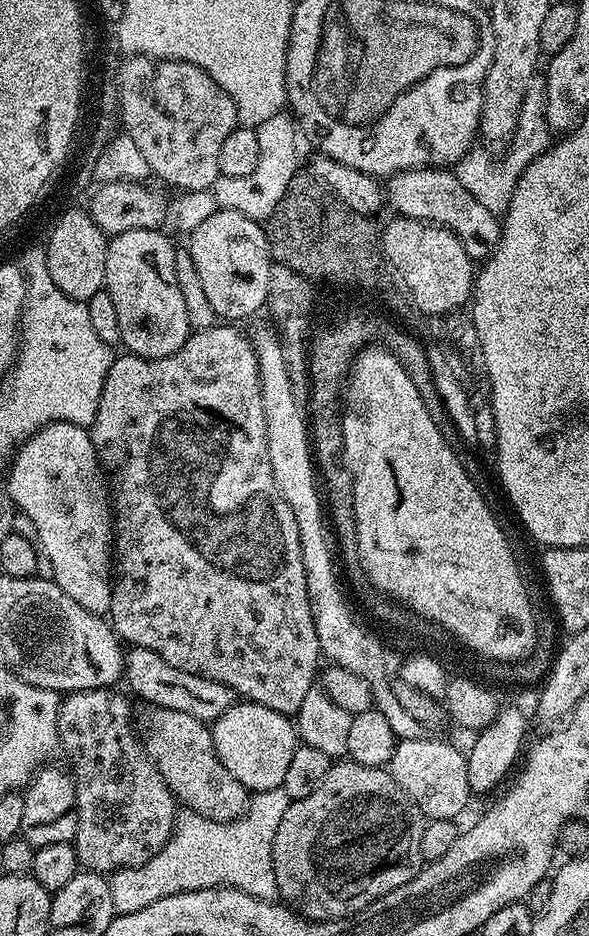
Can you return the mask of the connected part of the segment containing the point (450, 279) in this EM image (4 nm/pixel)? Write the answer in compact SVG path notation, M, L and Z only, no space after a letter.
M397 215L382 228L384 258L391 271L404 283L413 305L429 318L444 316L469 303L474 291L474 261L468 257L462 242L439 224L411 220Z

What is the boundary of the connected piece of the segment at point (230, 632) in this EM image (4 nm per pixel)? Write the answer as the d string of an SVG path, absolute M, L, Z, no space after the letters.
M217 326L195 330L188 335L179 350L166 358L147 360L131 354L117 355L106 374L102 398L98 402L98 414L90 431L96 457L100 459L100 467L104 470L110 489L114 517L114 579L110 623L125 645L154 650L158 658L166 658L170 666L178 666L178 670L186 670L186 674L198 674L214 682L222 682L237 697L291 717L300 709L302 702L313 695L318 680L316 663L322 660L322 653L306 590L298 522L294 522L294 510L290 510L286 498L280 496L274 482L274 470L270 466L256 350L253 341L249 337L247 340L236 328L239 327Z

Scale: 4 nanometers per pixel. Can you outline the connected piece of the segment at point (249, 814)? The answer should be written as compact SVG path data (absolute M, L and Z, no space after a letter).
M281 786L255 793L248 801L248 809L236 820L218 822L197 812L181 811L177 815L171 838L166 842L166 846L162 846L162 850L158 850L158 854L154 854L154 858L150 858L145 864L139 864L137 868L122 868L111 873L110 883L117 913L142 910L150 906L150 902L161 900L175 892L193 892L217 886L231 886L251 896L257 896L260 900L275 901L278 896L278 882L274 878L272 843L274 834L278 834L278 822L282 822L282 814L289 803L286 790Z

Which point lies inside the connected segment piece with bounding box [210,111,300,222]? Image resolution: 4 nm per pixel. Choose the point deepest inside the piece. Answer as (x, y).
(256, 195)

